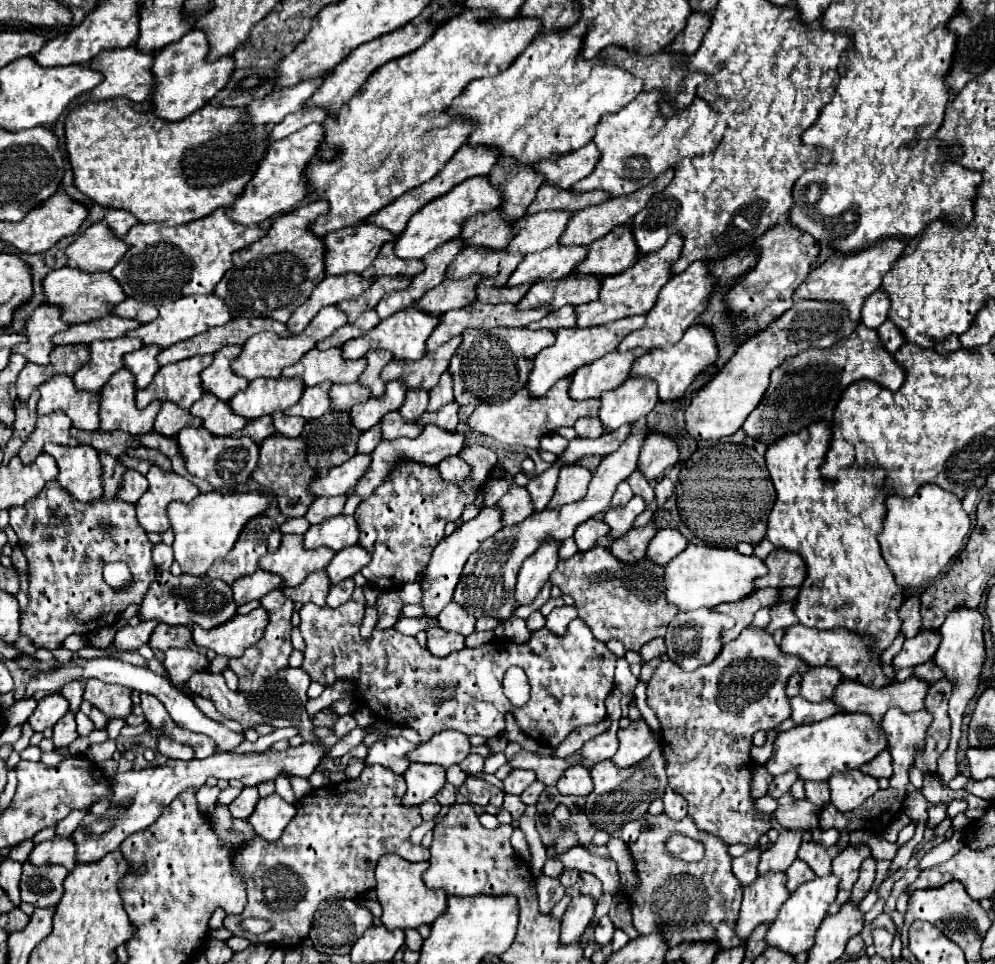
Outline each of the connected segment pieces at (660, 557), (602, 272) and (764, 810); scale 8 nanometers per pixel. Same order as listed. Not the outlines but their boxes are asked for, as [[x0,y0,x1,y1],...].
[[648,529,688,565],[574,225,638,277],[756,797,778,815]]

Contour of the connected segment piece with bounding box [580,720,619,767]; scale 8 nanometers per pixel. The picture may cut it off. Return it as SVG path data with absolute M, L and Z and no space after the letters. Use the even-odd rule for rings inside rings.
M612 721L610 731L598 735L598 739L590 739L588 743L582 745L580 753L584 757L584 763L586 767L594 767L596 763L604 761L604 759L612 759L616 749L618 749L618 737L616 737L616 731L618 731L619 721Z

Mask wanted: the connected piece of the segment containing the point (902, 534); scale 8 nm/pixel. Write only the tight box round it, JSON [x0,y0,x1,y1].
[878,485,970,587]

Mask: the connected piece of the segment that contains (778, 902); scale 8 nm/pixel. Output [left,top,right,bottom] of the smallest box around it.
[736,871,790,939]

